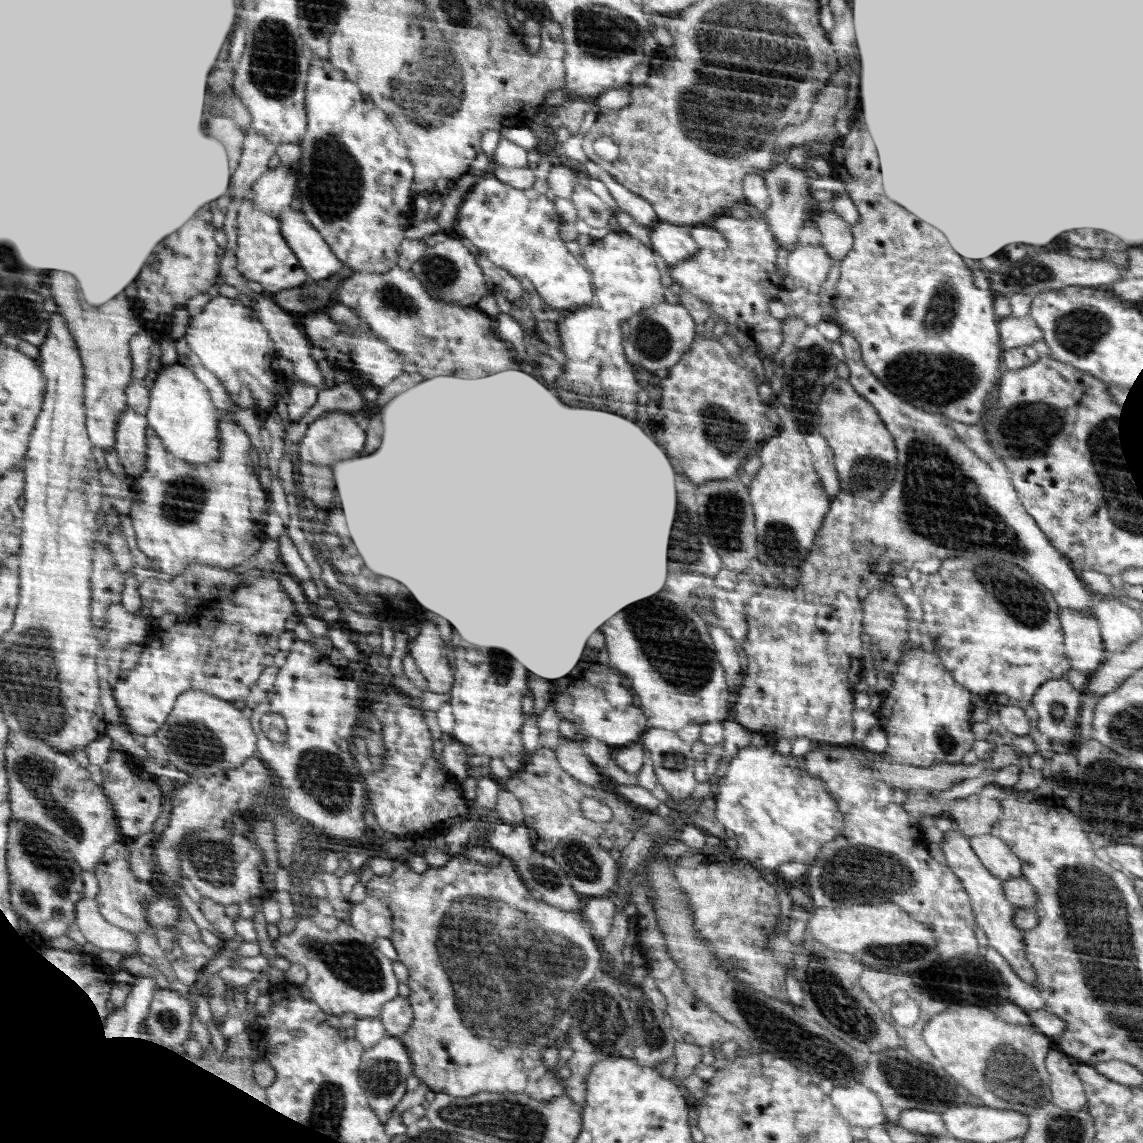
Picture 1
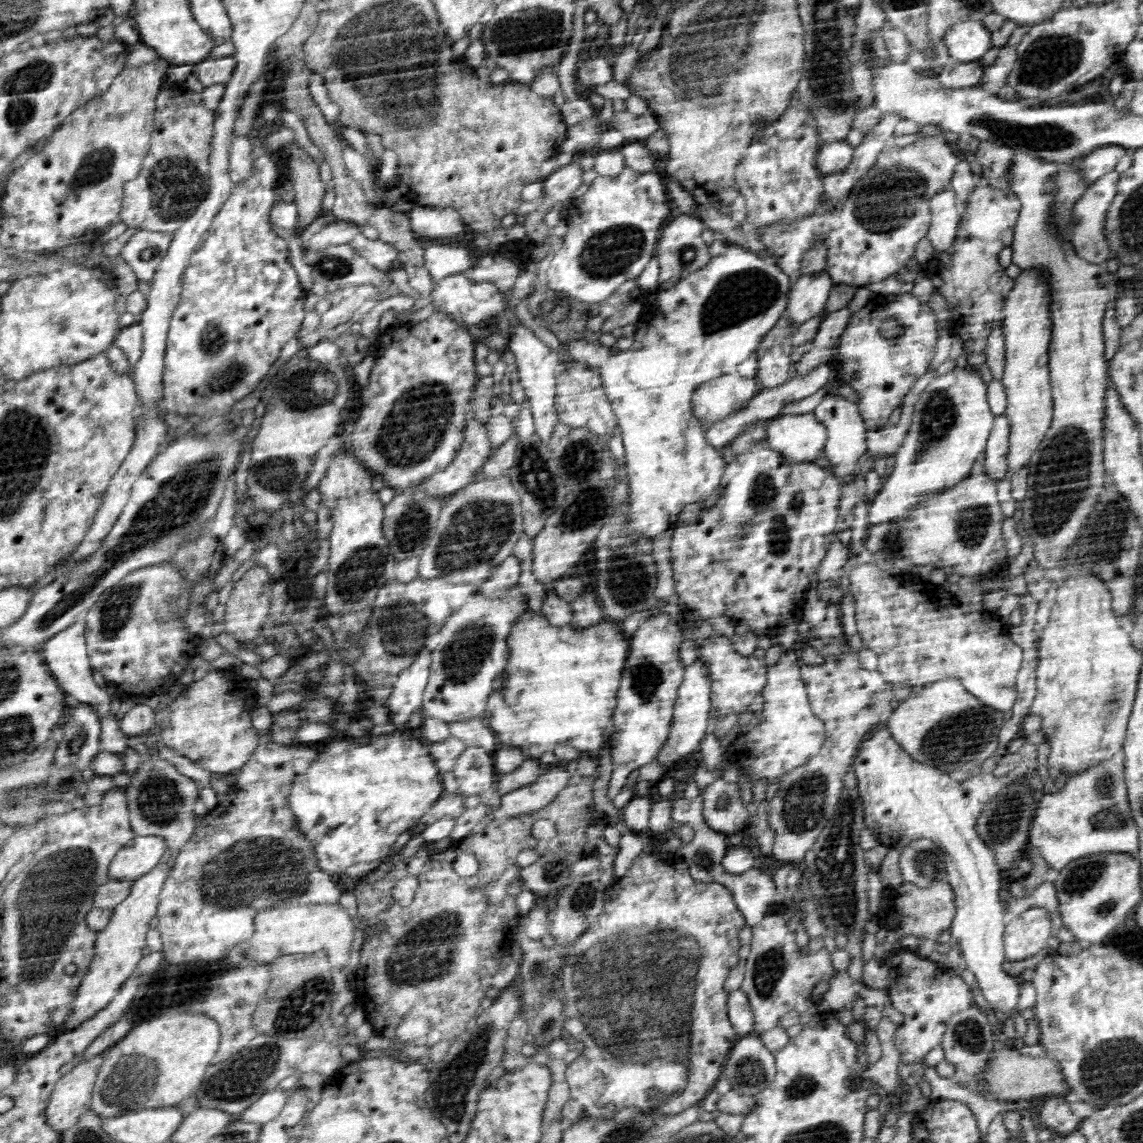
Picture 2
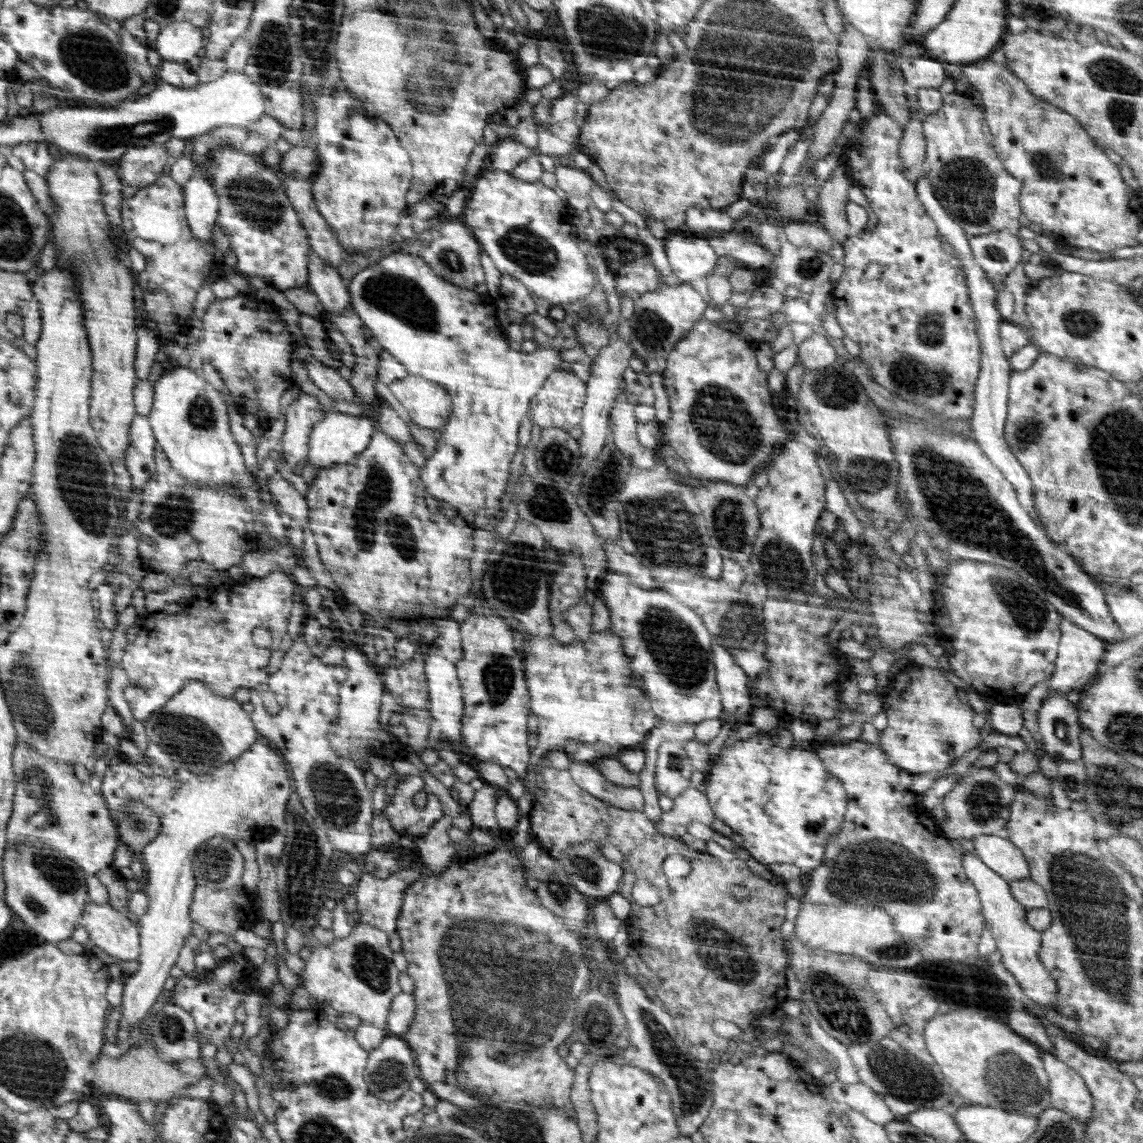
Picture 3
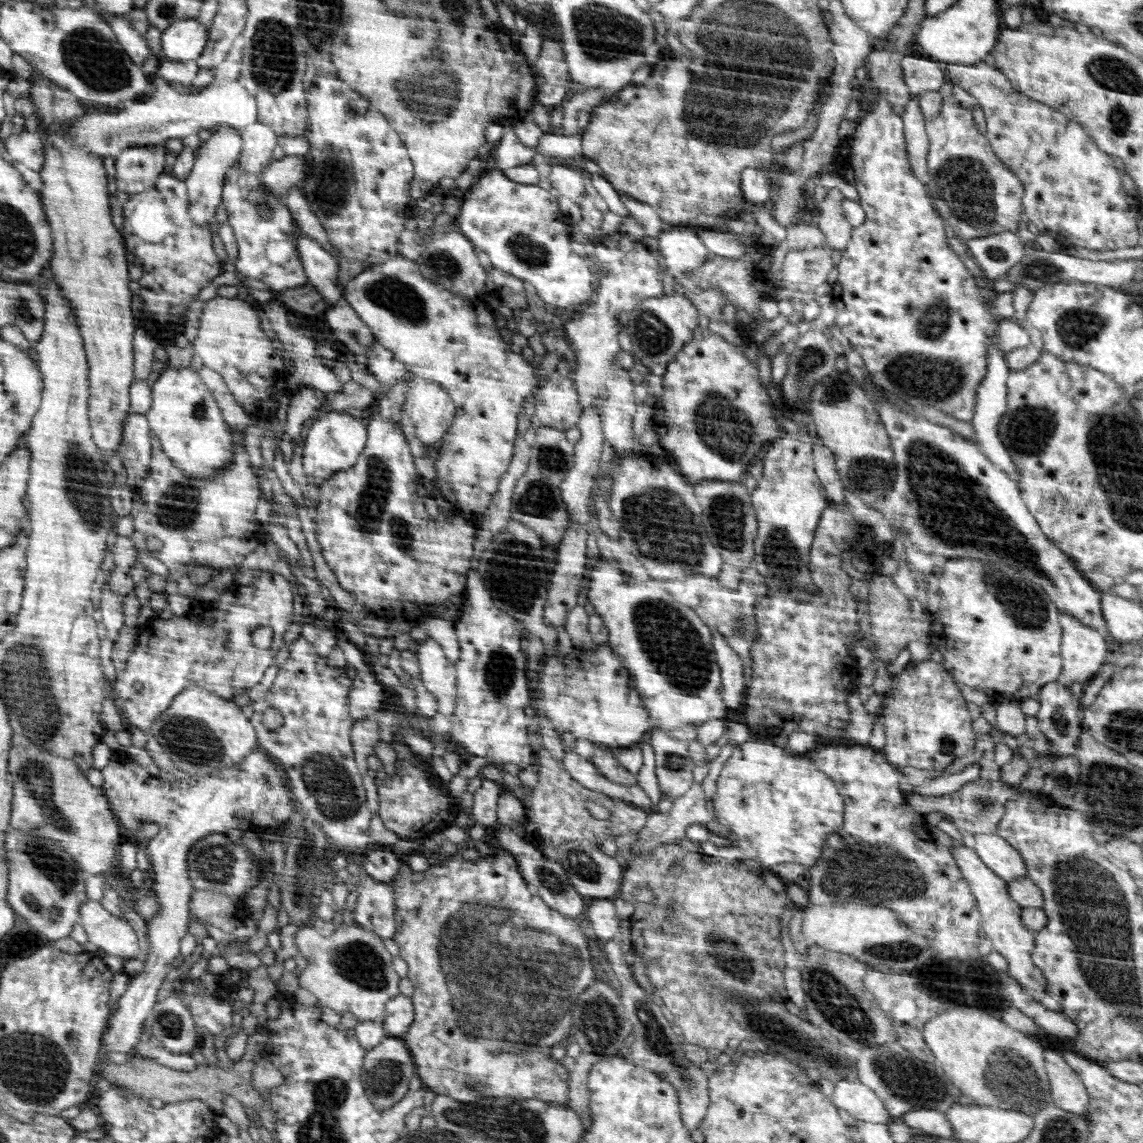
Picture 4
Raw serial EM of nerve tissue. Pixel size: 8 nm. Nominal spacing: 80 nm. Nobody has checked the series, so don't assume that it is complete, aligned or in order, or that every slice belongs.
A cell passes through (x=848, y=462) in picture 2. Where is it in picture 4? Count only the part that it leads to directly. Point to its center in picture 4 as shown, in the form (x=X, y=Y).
(x=304, y=403)

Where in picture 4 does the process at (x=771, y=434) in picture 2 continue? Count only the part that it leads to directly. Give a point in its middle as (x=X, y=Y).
(x=334, y=443)

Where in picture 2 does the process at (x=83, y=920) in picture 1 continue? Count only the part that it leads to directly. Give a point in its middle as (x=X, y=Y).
(x=1026, y=934)

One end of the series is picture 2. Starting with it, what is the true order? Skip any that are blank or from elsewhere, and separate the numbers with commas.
2, 3, 4, 1

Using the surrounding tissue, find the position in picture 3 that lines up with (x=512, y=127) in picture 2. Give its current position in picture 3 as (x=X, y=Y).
(x=630, y=127)

